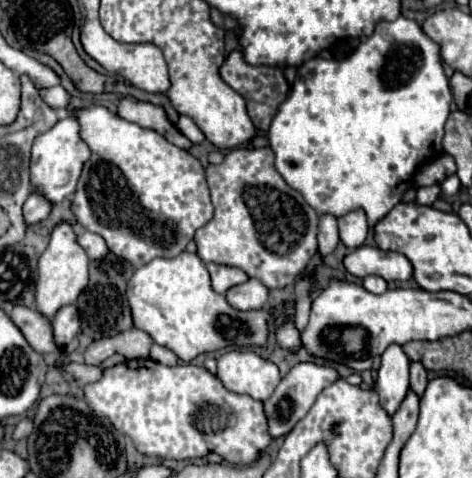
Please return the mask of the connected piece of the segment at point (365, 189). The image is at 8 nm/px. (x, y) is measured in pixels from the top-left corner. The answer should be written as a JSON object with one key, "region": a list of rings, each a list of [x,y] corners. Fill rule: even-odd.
{"region":[[[397,17],[395,21],[381,21],[377,23],[375,31],[373,33],[379,33],[379,55],[377,55],[377,45],[375,43],[359,43],[359,47],[347,57],[347,59],[341,59],[341,61],[335,61],[335,59],[321,59],[321,57],[313,57],[309,61],[305,61],[299,69],[297,69],[297,77],[295,77],[295,85],[291,89],[291,93],[287,95],[287,99],[283,101],[283,105],[279,107],[277,115],[273,117],[273,123],[267,131],[267,139],[269,139],[269,147],[273,149],[275,153],[275,167],[277,171],[283,175],[283,179],[289,183],[289,187],[293,187],[295,191],[299,191],[305,201],[321,215],[321,213],[331,213],[335,217],[341,217],[353,209],[363,209],[367,213],[367,219],[369,219],[369,225],[377,225],[403,197],[403,193],[413,187],[413,177],[415,173],[419,171],[419,167],[433,159],[435,153],[441,153],[441,139],[443,139],[443,127],[445,127],[445,121],[449,117],[449,111],[451,111],[451,101],[453,101],[453,95],[451,95],[451,87],[449,87],[449,79],[443,71],[443,63],[441,63],[441,53],[439,53],[439,43],[433,43],[433,39],[429,39],[417,21],[413,19],[407,19],[407,17]]]}

